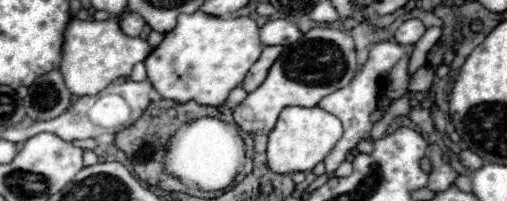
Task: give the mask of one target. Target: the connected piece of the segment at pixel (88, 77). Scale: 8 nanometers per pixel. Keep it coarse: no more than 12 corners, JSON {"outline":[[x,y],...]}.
{"outline":[[72,18],[60,72],[74,96],[128,78],[152,48],[114,18]]}

